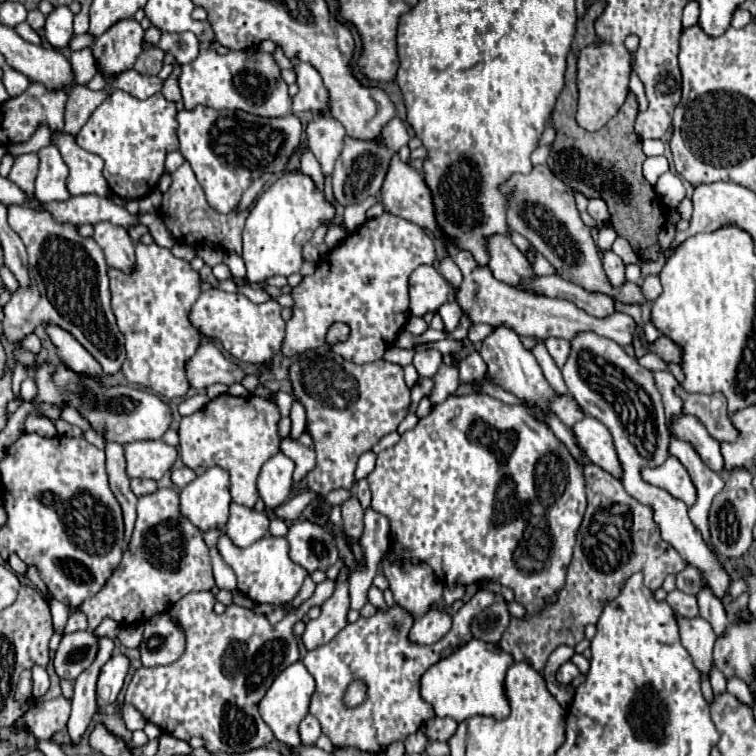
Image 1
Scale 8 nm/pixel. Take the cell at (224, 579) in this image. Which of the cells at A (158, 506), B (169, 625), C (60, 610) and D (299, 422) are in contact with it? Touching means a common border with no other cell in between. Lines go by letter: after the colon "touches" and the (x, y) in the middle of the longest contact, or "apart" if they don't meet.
A: touches (212, 574)
B: apart
C: apart
D: apart

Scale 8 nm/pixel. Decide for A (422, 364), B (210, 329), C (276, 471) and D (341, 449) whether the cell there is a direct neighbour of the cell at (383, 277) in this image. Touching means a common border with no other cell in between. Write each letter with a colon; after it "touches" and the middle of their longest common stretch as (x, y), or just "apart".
A: apart
B: touches (283, 337)
C: apart
D: touches (354, 362)

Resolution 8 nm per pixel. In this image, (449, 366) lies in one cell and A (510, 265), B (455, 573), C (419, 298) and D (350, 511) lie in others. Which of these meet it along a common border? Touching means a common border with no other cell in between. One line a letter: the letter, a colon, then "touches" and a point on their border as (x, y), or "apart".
A: apart
B: touches (444, 400)
C: apart
D: apart

